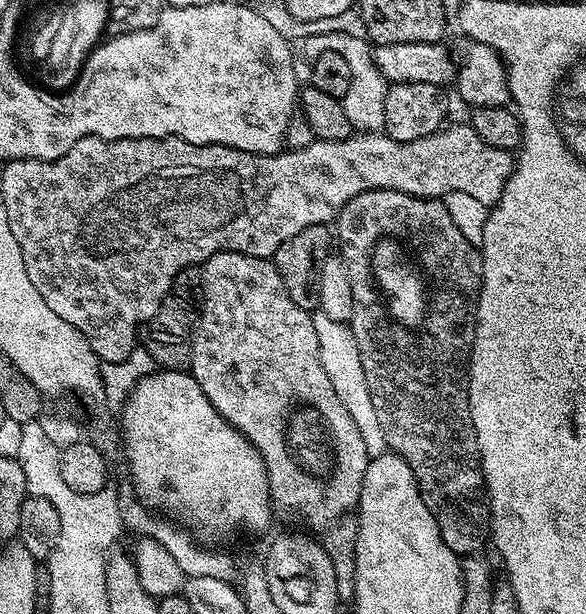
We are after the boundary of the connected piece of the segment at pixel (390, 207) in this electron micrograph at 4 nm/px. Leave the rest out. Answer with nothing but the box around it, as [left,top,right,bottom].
[337,188,491,558]

